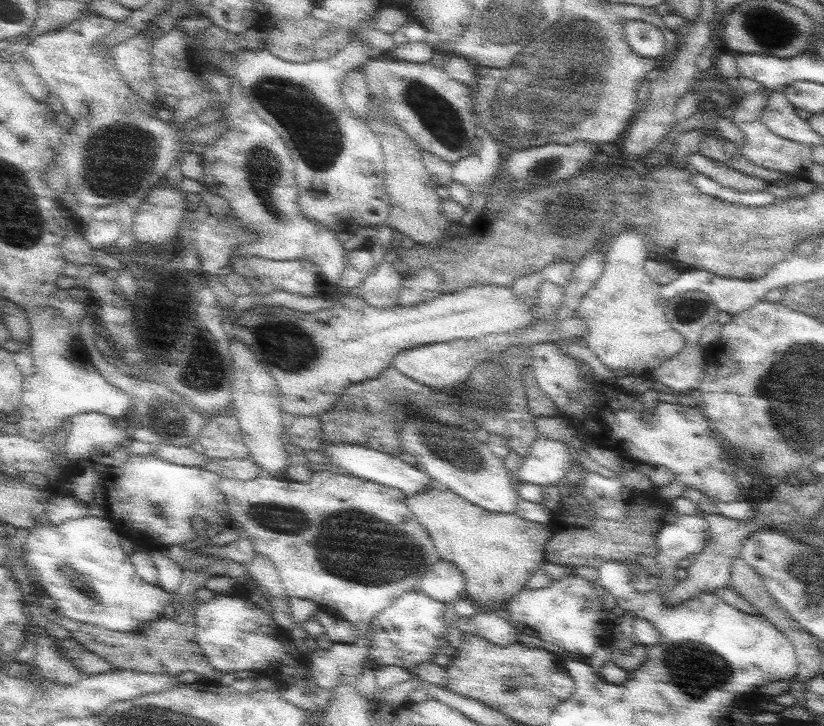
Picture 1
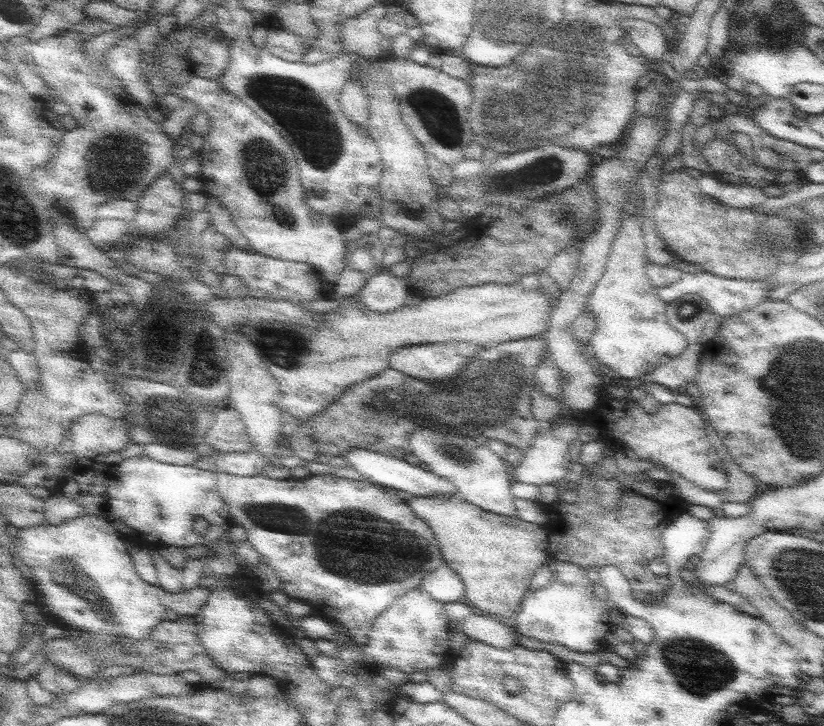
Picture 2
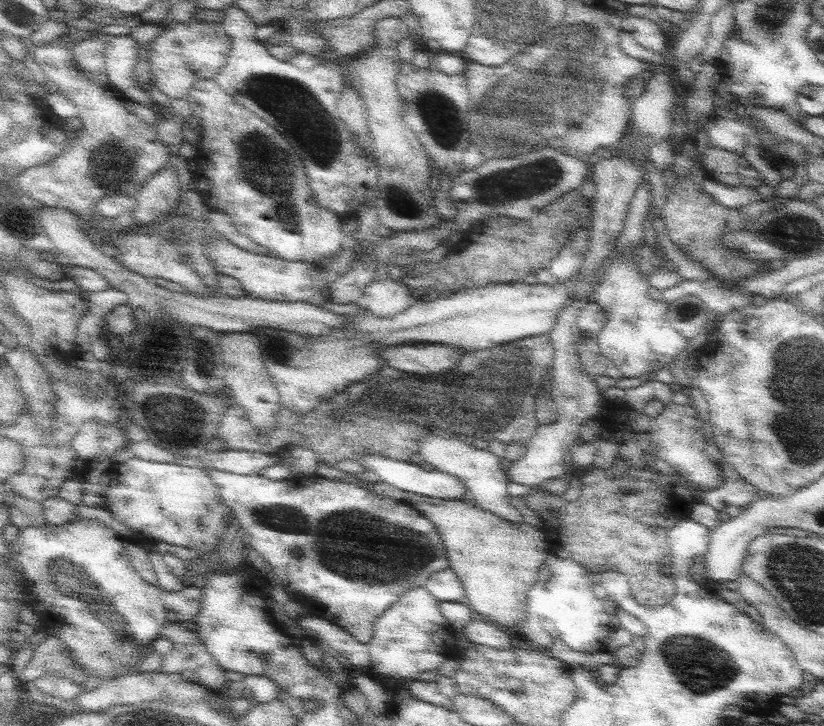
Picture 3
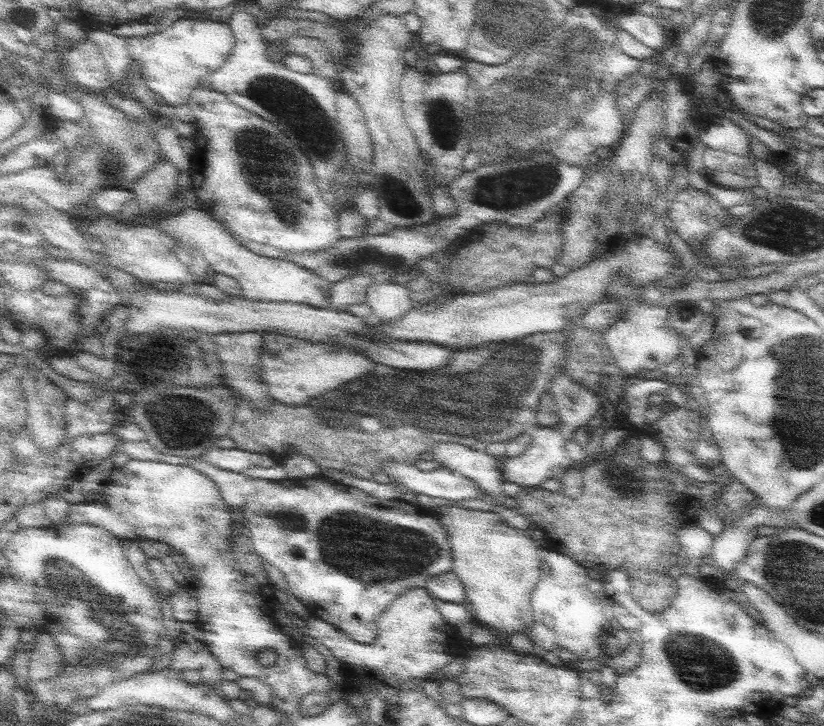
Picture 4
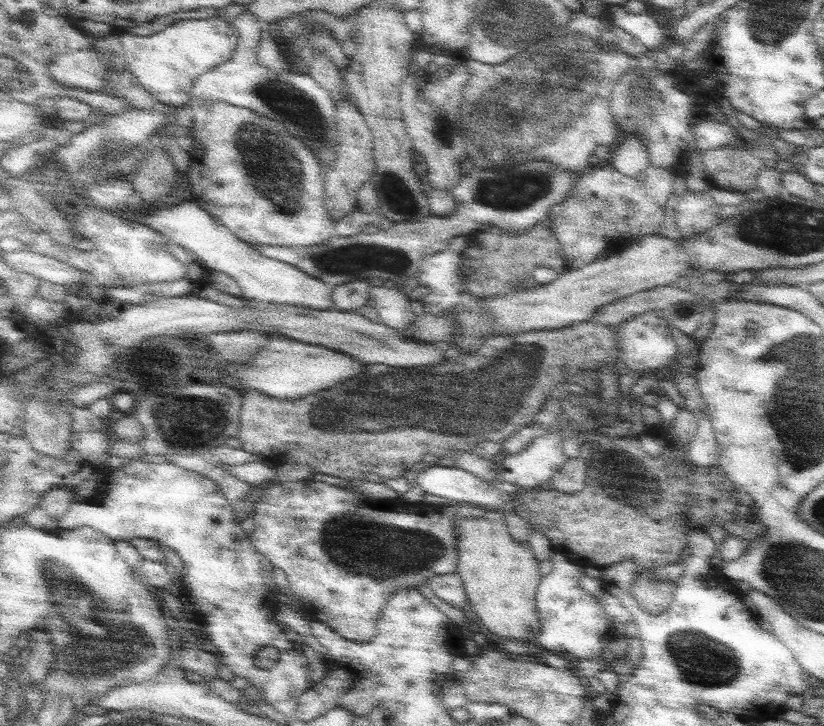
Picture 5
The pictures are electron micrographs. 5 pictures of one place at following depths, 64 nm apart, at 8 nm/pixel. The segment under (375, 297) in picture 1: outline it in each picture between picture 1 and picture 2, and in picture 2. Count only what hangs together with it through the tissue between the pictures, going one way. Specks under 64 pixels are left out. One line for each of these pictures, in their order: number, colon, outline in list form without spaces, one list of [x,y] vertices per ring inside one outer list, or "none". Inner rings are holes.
2: [[[383,268],[373,274],[367,284],[357,292],[361,302],[371,308],[377,314],[383,312],[395,312],[407,304],[409,284],[403,278],[397,278],[389,272],[389,268]]]

